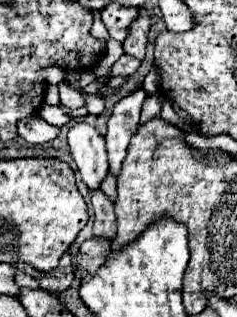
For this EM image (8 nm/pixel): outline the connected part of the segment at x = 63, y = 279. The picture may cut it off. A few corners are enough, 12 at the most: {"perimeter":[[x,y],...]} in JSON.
{"perimeter":[[70,253],[48,273],[40,273],[30,265],[20,269],[38,279],[46,291],[60,293],[74,279]]}

